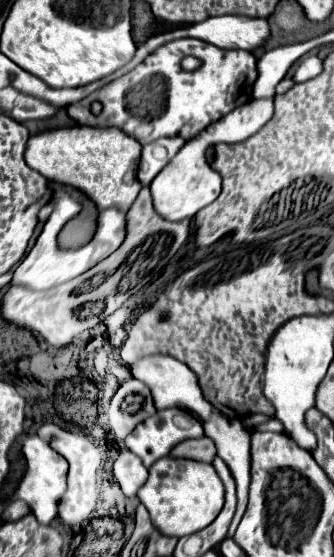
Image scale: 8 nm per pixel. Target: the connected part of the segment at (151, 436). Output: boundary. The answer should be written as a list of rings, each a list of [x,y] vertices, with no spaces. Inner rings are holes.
[[[169,408],[139,424],[127,436],[125,444],[149,468],[155,460],[167,456],[179,442],[203,434],[203,424],[193,414],[179,408]]]

